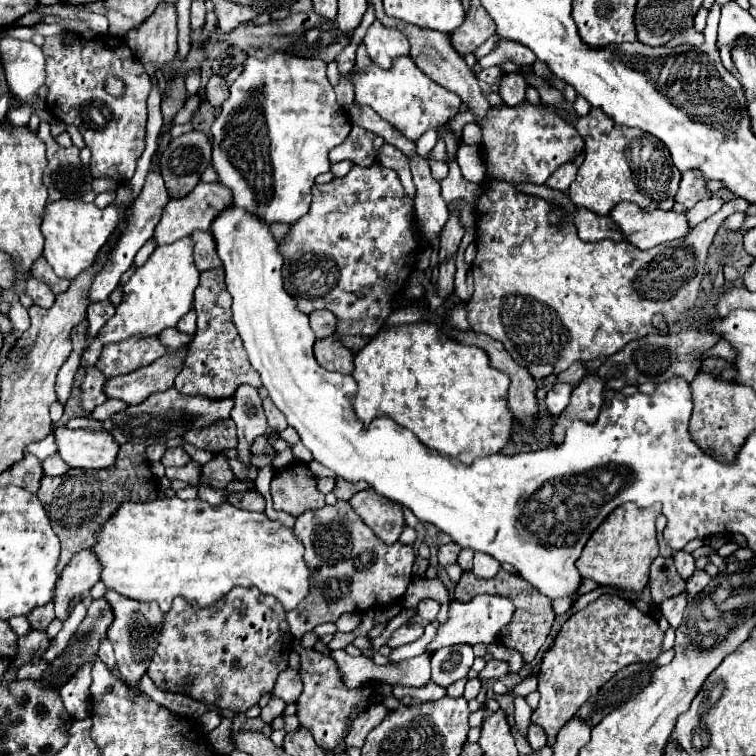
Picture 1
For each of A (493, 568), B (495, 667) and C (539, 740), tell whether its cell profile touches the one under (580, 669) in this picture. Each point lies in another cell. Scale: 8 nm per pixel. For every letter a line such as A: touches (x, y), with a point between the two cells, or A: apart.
A: apart
B: apart
C: touches (540, 726)

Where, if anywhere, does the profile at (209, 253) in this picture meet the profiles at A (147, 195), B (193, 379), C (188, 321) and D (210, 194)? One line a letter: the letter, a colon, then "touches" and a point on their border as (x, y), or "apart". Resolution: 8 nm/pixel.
A: apart
B: touches (210, 268)
C: apart
D: touches (199, 230)

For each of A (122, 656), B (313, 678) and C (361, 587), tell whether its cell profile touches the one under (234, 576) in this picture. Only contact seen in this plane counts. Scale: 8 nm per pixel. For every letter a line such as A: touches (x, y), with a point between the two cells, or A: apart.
A: touches (138, 599)
B: apart
C: touches (307, 569)

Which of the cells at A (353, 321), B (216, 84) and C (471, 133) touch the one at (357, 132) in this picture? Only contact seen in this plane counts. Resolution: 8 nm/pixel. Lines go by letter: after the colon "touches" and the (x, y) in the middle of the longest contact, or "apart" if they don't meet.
A: touches (363, 166)
B: apart
C: apart

